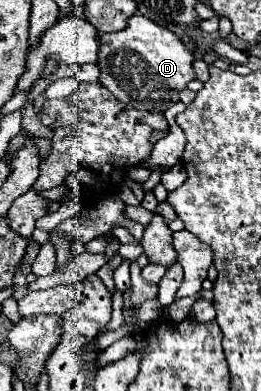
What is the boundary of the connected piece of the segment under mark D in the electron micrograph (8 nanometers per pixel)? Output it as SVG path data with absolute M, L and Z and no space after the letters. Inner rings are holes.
M143 16L129 18L129 26L121 32L101 36L101 84L123 104L133 104L137 110L163 114L171 102L179 102L179 92L195 80L193 60L193 52L187 50L177 34Z

